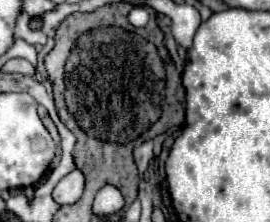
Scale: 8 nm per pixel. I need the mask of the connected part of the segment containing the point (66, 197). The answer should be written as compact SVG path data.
M75 168L71 174L67 174L55 188L53 192L53 198L57 204L75 204L81 194L83 194L83 182L85 182L85 176L79 168Z

